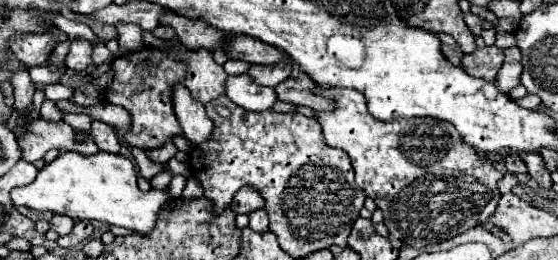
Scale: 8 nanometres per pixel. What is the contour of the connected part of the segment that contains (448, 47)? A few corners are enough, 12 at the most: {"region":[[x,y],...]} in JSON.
{"region":[[438,35],[444,57],[458,65],[462,51],[450,35]]}

